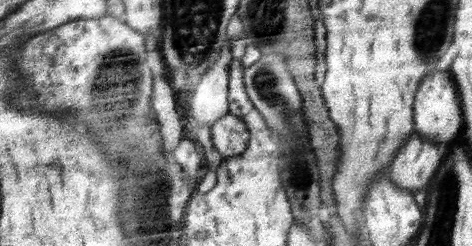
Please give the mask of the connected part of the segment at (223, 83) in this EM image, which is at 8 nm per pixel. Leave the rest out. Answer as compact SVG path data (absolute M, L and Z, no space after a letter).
M232 41L223 45L223 53L219 53L215 65L203 72L201 81L197 83L191 97L191 111L197 120L197 126L207 124L211 127L219 118L229 112L230 64L234 61Z

